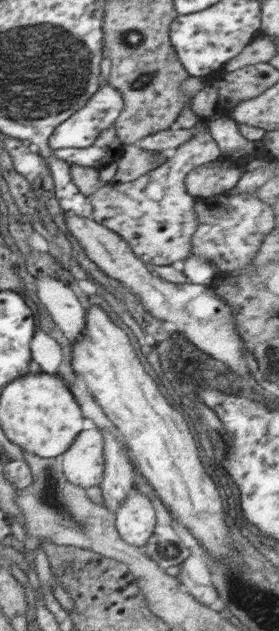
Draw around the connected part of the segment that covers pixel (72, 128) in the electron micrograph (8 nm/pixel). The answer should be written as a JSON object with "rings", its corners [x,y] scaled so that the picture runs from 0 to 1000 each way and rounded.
{"rings":[[[376,135],[312,158],[251,187],[211,197],[172,220],[172,236],[219,233],[319,233],[362,208],[387,206],[448,173],[427,141]]]}

